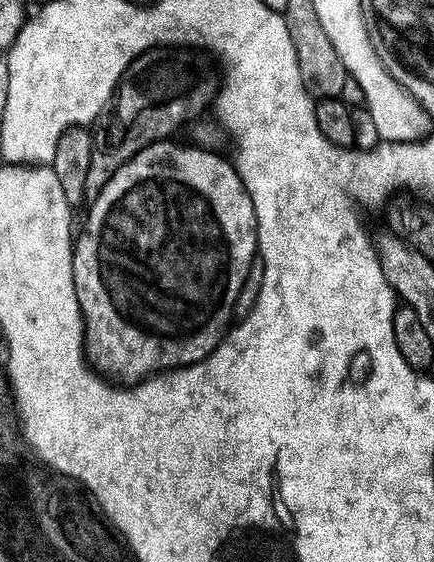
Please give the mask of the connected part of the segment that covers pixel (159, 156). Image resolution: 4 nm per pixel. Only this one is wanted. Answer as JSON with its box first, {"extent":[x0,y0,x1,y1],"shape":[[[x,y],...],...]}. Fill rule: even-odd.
{"extent":[73,139,258,382],"shape":[[[167,139],[148,144],[147,147],[140,148],[131,160],[119,166],[115,174],[111,174],[111,182],[107,182],[107,186],[103,186],[100,194],[88,205],[89,217],[85,220],[85,233],[76,237],[73,246],[73,281],[81,316],[85,319],[85,354],[98,373],[117,382],[140,382],[159,372],[198,364],[212,354],[230,327],[235,298],[239,298],[239,290],[243,290],[247,270],[258,255],[255,210],[236,167],[230,161],[228,164],[223,157],[216,156],[216,151],[190,146],[188,143],[173,143],[172,139]]]}

